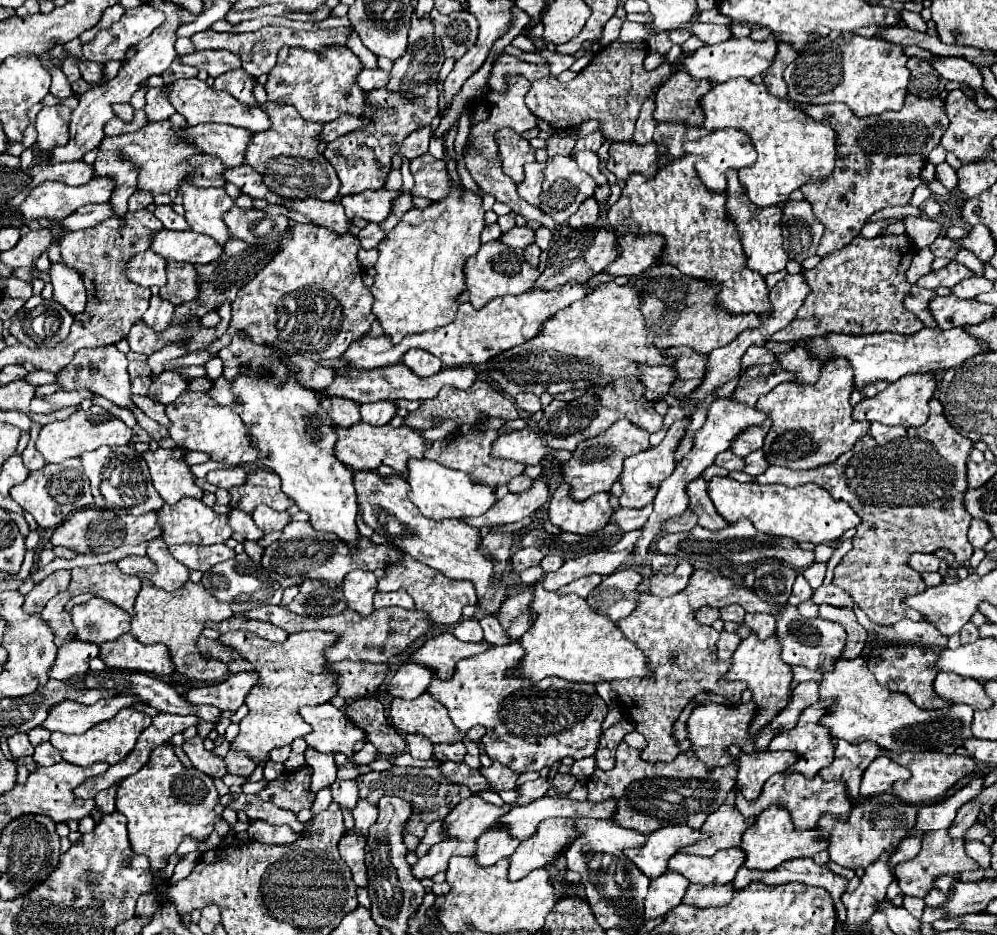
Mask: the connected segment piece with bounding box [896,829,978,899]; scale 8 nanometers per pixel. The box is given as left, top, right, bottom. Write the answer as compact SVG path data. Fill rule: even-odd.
M934 831L934 833L926 833L924 835L924 843L922 843L922 849L920 853L910 859L910 861L902 861L898 867L896 867L896 879L900 883L900 889L904 895L910 895L910 897L920 897L924 899L928 895L928 891L934 889L934 881L942 875L956 875L956 873L962 873L962 871L972 871L972 869L978 869L978 863L974 861L974 867L972 867L972 861L966 851L964 851L964 839L952 839L948 835L948 831Z

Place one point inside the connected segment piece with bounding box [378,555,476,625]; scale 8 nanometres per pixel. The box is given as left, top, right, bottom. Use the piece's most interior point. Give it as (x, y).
(443, 599)

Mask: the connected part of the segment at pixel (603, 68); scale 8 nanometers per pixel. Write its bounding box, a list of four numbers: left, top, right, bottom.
[490,41,670,141]

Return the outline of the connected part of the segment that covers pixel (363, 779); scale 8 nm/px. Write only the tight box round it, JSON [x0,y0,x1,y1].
[356,767,472,837]

